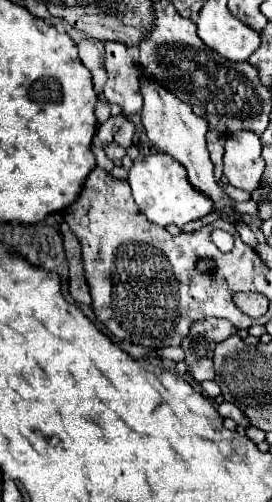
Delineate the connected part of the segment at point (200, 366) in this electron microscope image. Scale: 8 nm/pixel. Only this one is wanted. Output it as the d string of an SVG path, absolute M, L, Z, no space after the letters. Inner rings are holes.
M209 318L193 324L191 334L183 340L181 348L185 352L185 364L189 374L197 380L215 380L213 372L213 350L219 342L233 336L237 330L225 318Z

